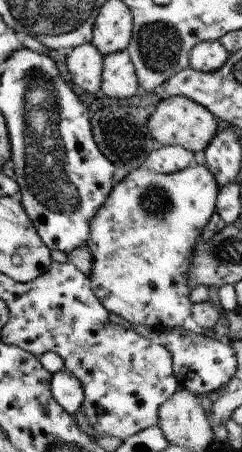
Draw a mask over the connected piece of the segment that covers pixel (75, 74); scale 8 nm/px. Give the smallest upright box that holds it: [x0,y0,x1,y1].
[66,42,103,92]

